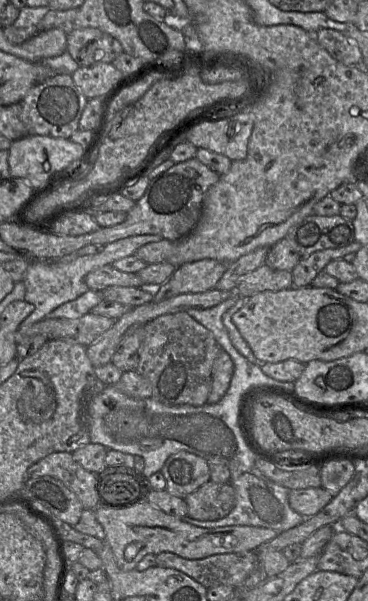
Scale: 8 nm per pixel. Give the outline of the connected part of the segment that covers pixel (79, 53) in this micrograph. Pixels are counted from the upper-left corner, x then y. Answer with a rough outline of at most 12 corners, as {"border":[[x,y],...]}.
{"border":[[87,27],[67,34],[79,67],[112,63],[124,51],[110,34]]}

